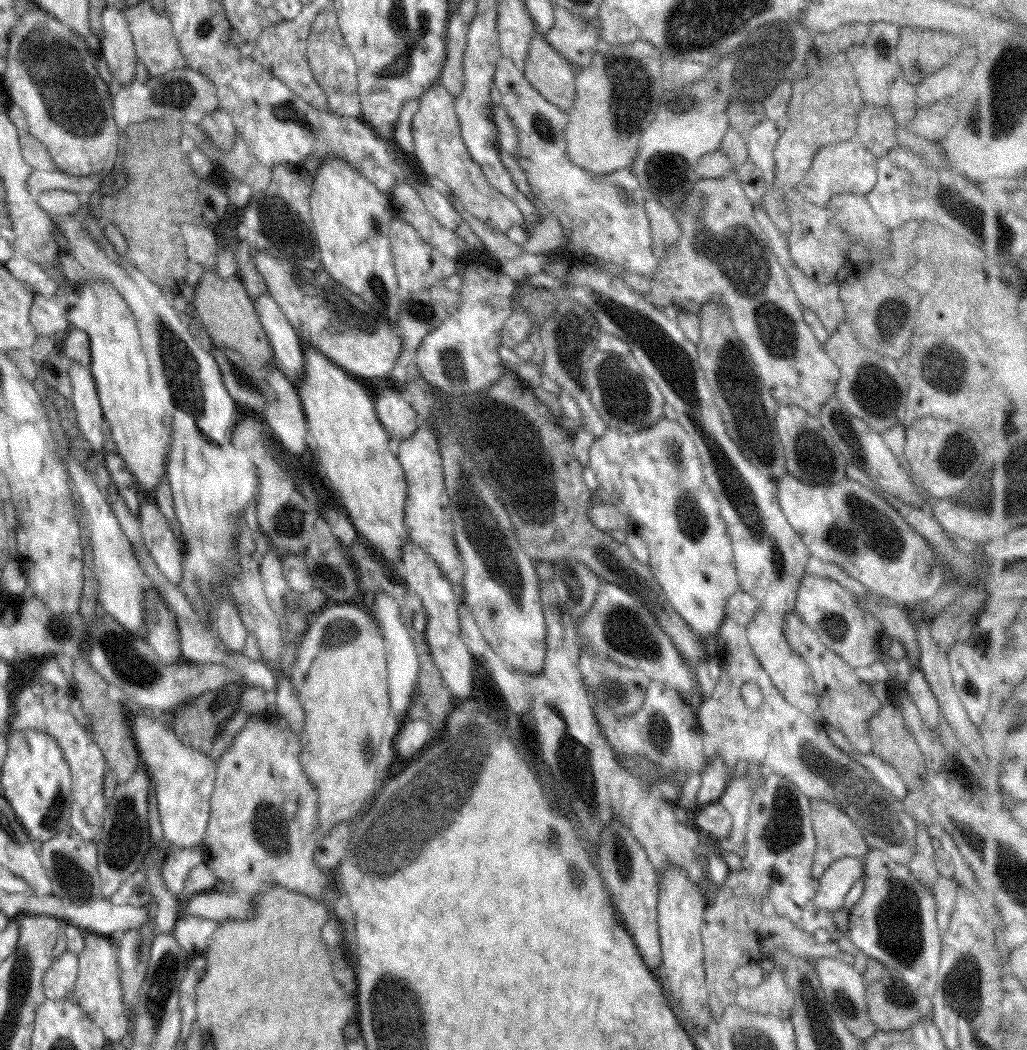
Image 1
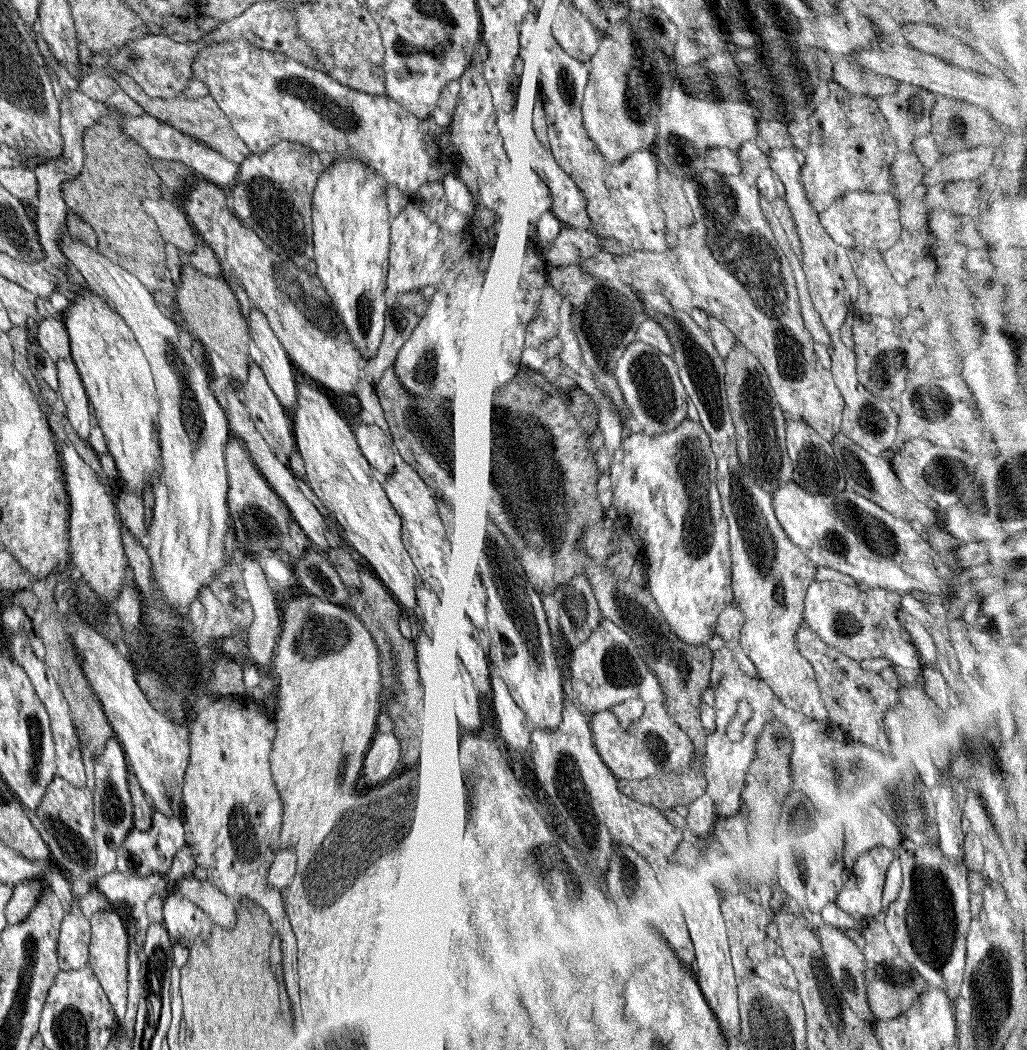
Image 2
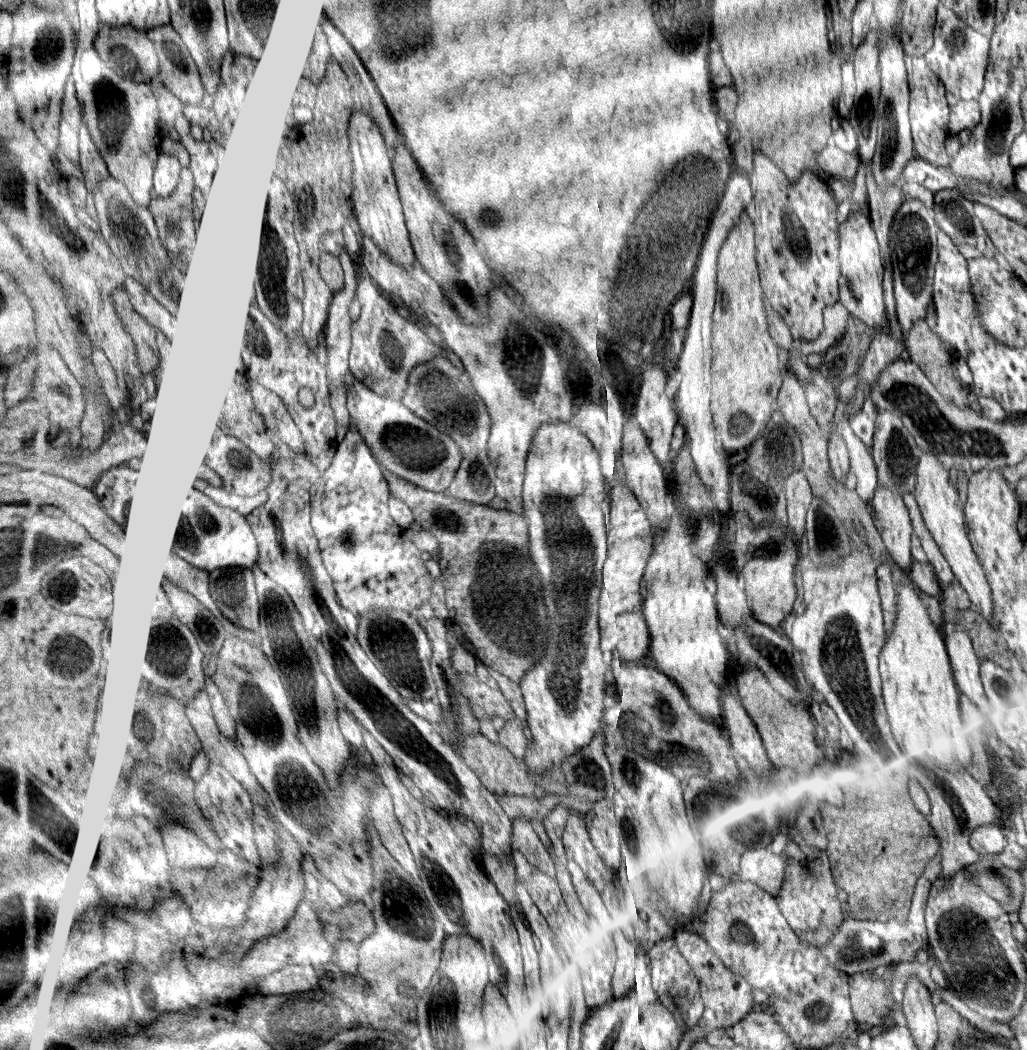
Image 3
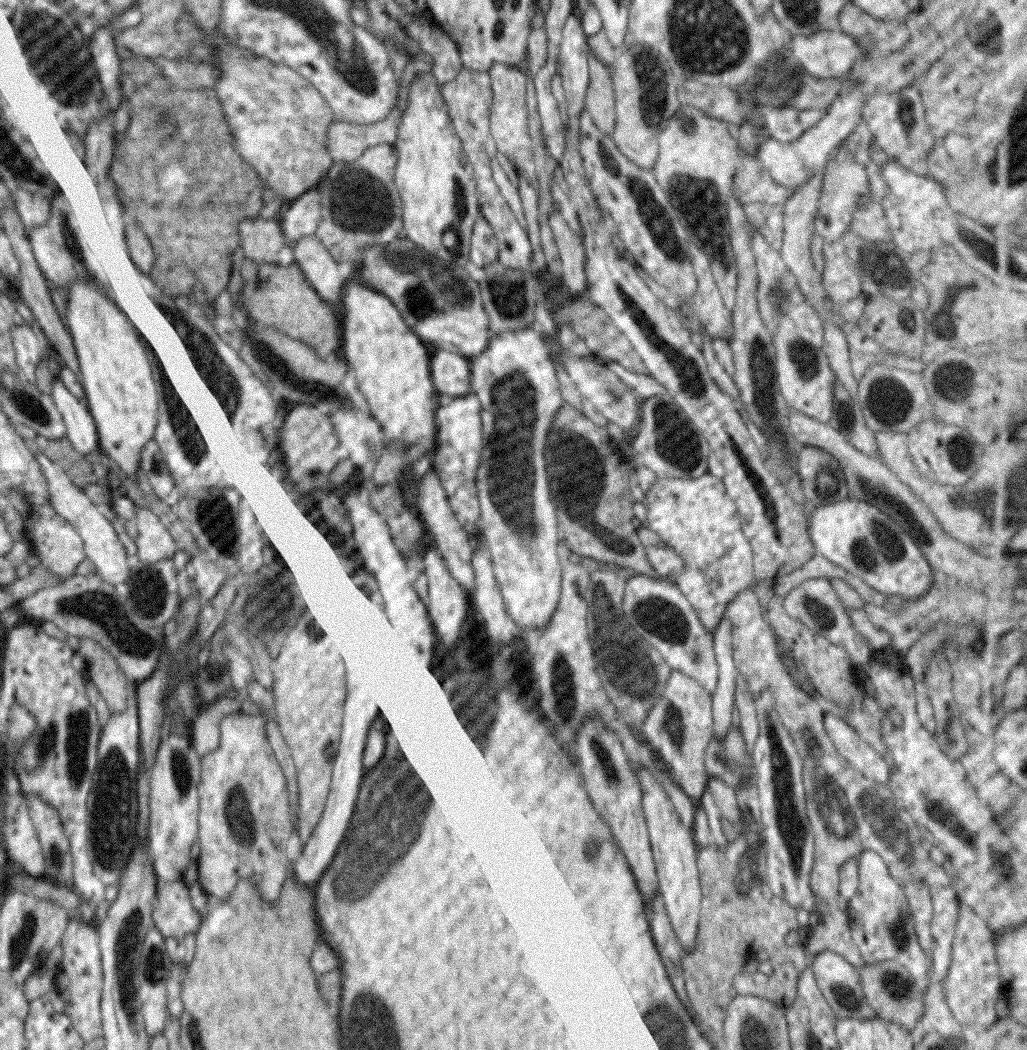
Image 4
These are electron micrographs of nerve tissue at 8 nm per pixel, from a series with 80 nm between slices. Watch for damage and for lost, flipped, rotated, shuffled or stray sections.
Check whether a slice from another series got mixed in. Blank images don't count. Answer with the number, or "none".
none

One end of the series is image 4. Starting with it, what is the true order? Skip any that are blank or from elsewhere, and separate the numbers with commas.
4, 3, 1, 2

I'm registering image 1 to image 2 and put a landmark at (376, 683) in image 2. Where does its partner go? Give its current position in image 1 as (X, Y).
(385, 675)

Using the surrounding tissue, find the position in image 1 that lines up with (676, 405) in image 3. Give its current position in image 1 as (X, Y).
(425, 649)

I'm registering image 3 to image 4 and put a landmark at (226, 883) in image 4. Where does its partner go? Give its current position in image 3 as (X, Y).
(804, 188)

